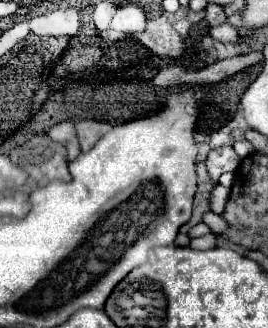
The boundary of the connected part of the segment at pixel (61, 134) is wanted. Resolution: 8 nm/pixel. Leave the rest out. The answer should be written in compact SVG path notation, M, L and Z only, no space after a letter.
M62 121L62 123L54 125L48 131L48 135L50 135L50 139L66 145L66 149L68 149L68 161L74 161L80 155L80 143L78 143L78 137L76 137L76 123Z

